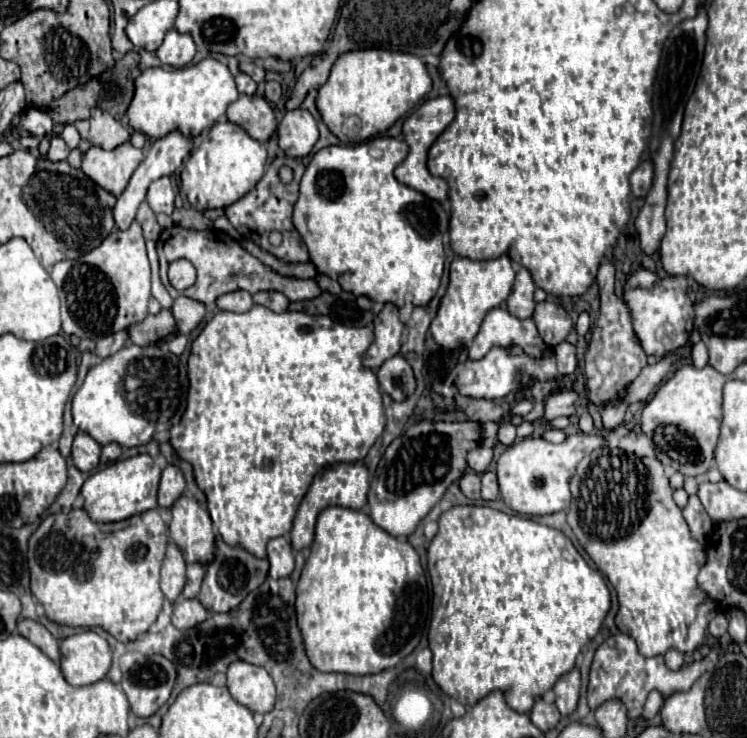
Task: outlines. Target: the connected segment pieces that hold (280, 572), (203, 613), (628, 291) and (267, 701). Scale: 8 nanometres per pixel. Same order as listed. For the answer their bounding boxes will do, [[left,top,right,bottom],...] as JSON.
[[268,538,294,578],[172,598,208,628],[624,270,694,358],[226,660,276,714]]

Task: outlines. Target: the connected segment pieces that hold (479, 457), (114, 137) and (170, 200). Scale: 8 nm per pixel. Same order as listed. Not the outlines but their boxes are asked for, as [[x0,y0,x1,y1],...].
[[468,446,492,474],[90,108,128,150],[146,176,174,214]]

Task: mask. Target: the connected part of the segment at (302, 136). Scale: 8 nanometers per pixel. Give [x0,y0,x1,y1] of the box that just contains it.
[278,108,318,158]

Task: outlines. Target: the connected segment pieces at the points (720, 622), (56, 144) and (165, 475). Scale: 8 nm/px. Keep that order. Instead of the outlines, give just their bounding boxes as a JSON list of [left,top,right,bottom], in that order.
[[710,614,728,638],[46,136,70,162],[158,464,186,508]]

